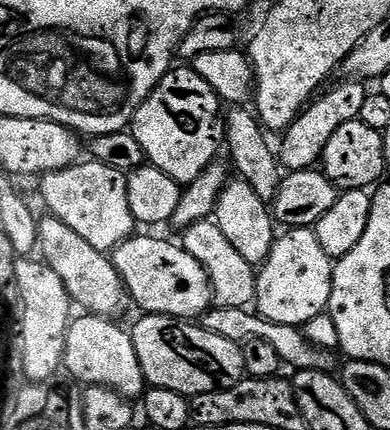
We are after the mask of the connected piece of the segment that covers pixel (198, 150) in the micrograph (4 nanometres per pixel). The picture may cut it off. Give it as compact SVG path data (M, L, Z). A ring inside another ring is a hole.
M174 67L165 73L165 76L153 88L153 93L139 106L131 121L131 131L135 142L139 142L141 155L158 168L162 177L168 178L174 184L193 184L205 172L205 167L217 156L217 151L222 150L223 141L226 139L226 125L221 114L222 101L214 92L211 85L193 71L192 67Z

